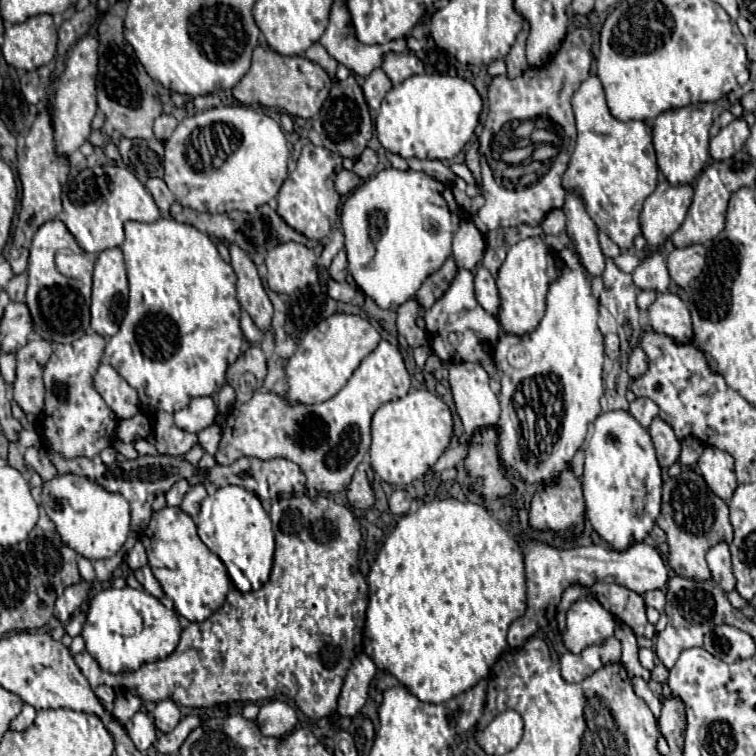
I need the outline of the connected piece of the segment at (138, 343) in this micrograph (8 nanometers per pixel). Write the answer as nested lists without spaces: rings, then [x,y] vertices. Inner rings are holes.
[[[160,218],[152,224],[144,224],[144,222],[126,222],[124,224],[126,230],[126,240],[122,244],[122,252],[124,252],[124,260],[128,264],[126,272],[128,272],[128,282],[130,282],[130,298],[128,298],[128,310],[126,316],[120,324],[120,330],[108,340],[106,350],[104,350],[104,362],[114,366],[114,370],[138,392],[140,404],[152,410],[164,410],[168,414],[186,408],[188,402],[192,398],[200,398],[200,396],[212,396],[214,392],[218,392],[224,386],[224,376],[226,376],[226,368],[240,356],[240,348],[242,348],[242,340],[244,334],[240,330],[240,304],[236,300],[236,274],[232,270],[232,266],[228,262],[224,262],[214,246],[214,242],[208,238],[208,234],[196,230],[190,224],[180,224],[172,218]]]

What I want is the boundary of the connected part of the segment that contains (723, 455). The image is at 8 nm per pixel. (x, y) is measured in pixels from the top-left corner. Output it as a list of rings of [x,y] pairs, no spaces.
[[[706,446],[704,454],[698,460],[698,468],[708,484],[708,488],[722,500],[728,500],[736,490],[734,460],[728,452]]]

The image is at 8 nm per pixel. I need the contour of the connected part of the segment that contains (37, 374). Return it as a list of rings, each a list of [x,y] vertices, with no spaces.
[[[30,340],[16,350],[16,380],[10,386],[12,400],[24,410],[24,414],[38,416],[44,406],[42,368],[52,354],[52,346],[46,340]]]

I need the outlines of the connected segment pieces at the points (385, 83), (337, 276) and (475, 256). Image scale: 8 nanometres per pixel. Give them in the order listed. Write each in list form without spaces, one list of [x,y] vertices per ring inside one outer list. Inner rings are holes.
[[[376,68],[370,76],[366,76],[364,84],[362,84],[362,90],[364,90],[368,106],[372,110],[378,110],[382,98],[386,96],[386,92],[390,88],[392,88],[392,82],[390,82],[390,78],[386,78],[386,74],[384,74],[382,68]]]
[[[340,250],[340,252],[334,256],[334,260],[332,260],[330,268],[328,268],[328,274],[330,274],[336,282],[344,282],[344,280],[346,280],[346,276],[348,276],[348,260],[346,260],[346,252],[344,252],[344,250]]]
[[[468,220],[462,222],[458,232],[454,234],[454,260],[458,268],[466,268],[466,270],[474,270],[482,258],[484,258],[484,250],[486,250],[486,236]]]

